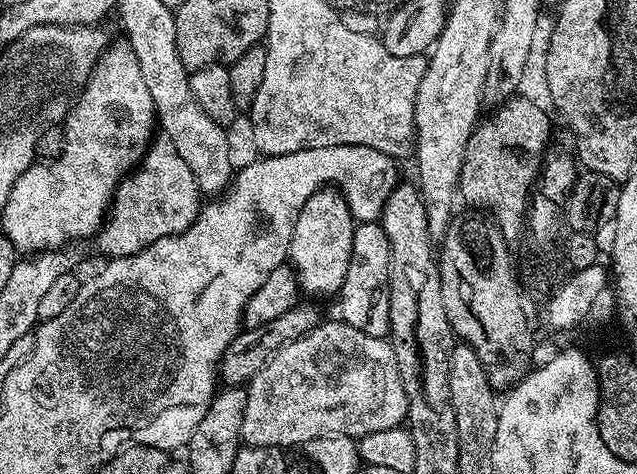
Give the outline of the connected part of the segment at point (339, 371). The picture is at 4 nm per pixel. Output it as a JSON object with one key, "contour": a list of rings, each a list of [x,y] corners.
{"contour":[[[322,321],[317,324],[316,329],[308,331],[307,334],[297,340],[291,341],[286,347],[279,349],[270,357],[270,361],[247,385],[247,409],[243,409],[243,425],[241,426],[242,444],[250,447],[277,447],[288,449],[287,447],[300,448],[302,445],[309,443],[319,437],[328,435],[352,435],[360,437],[363,435],[377,433],[379,430],[389,430],[392,427],[400,427],[406,422],[409,414],[409,402],[403,389],[403,381],[399,377],[399,365],[395,361],[393,347],[389,344],[388,338],[380,339],[379,337],[367,337],[367,333],[359,333],[359,329],[351,329],[351,325],[334,321]]]}

